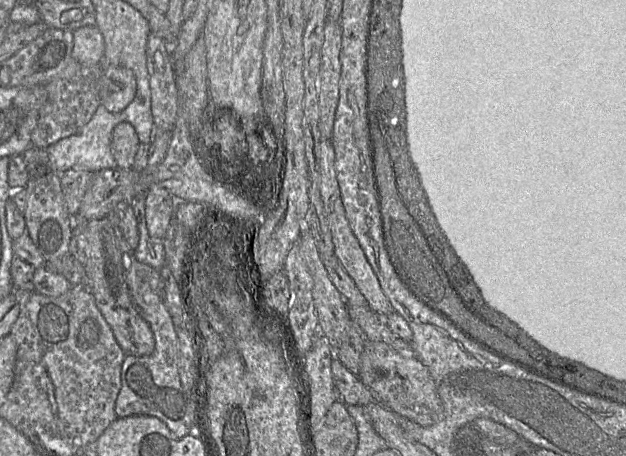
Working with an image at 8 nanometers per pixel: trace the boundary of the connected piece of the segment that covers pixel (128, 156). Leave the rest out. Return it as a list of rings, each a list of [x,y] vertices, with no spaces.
[[[128,122],[119,123],[113,130],[111,152],[119,169],[132,169],[140,141],[134,127]]]

